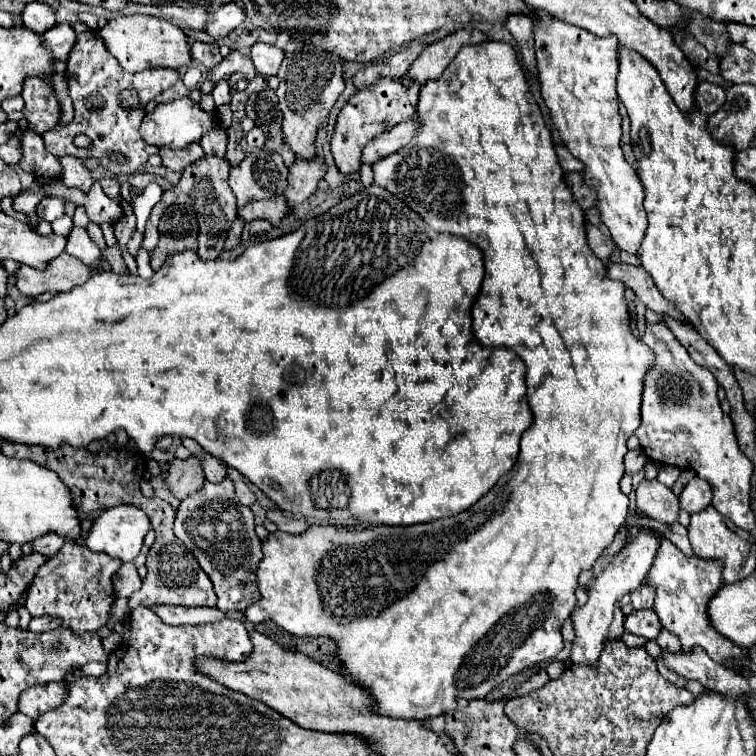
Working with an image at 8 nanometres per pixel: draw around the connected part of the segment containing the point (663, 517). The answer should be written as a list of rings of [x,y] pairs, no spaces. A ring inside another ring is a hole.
[[[644,479],[636,489],[636,507],[648,517],[672,525],[678,521],[678,497],[656,479]]]

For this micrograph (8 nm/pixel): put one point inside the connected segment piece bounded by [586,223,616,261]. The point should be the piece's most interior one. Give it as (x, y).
(602, 245)

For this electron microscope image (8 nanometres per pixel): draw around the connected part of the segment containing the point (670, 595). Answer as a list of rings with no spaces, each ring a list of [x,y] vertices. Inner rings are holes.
[[[662,537],[662,545],[648,573],[648,583],[656,587],[654,609],[662,627],[678,635],[684,651],[692,651],[692,647],[702,647],[714,661],[722,665],[736,667],[742,671],[750,669],[748,651],[736,649],[736,645],[732,645],[732,641],[728,641],[726,637],[720,637],[716,629],[712,629],[712,623],[708,621],[708,601],[724,585],[722,563],[718,559],[706,561],[698,557],[686,557],[676,545],[672,545],[668,539]]]

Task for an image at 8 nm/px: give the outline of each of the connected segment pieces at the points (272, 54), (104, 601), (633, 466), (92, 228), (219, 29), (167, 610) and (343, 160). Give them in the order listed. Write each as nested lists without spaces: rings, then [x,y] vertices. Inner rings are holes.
[[[254,43],[250,51],[254,69],[258,75],[270,77],[278,73],[280,63],[284,61],[284,51],[278,49],[276,45],[266,45],[266,43]]]
[[[66,541],[62,545],[62,549],[36,571],[36,577],[28,589],[24,607],[30,611],[32,617],[40,617],[46,613],[60,617],[62,625],[70,627],[78,635],[86,633],[86,631],[98,631],[110,619],[110,607],[116,601],[116,595],[112,589],[112,575],[120,569],[120,565],[122,565],[120,559],[114,559],[114,557],[104,555],[104,553],[94,553],[88,547],[78,545],[76,541]]]
[[[630,451],[628,455],[626,455],[626,465],[628,465],[628,475],[632,475],[632,473],[636,473],[638,469],[642,469],[644,467],[644,463],[648,461],[648,457],[642,453],[642,451]],[[628,461],[632,461],[632,463],[628,463]]]
[[[90,222],[87,227],[87,232],[90,238],[98,245],[101,251],[107,249],[103,233],[97,224]]]
[[[232,1],[222,5],[216,13],[212,13],[204,25],[204,31],[214,37],[214,39],[222,39],[226,37],[234,27],[238,27],[242,21],[246,19],[244,9],[240,3]]]
[[[154,605],[152,611],[168,625],[198,625],[214,623],[226,615],[218,607],[176,607],[176,605]]]
[[[382,77],[382,79],[378,79],[378,83],[358,91],[356,95],[350,97],[350,101],[344,105],[344,109],[338,115],[338,123],[336,123],[334,135],[332,135],[332,155],[334,155],[336,167],[340,169],[340,173],[344,173],[344,175],[356,173],[362,165],[362,161],[360,161],[362,147],[376,135],[380,135],[382,131],[386,131],[386,129],[394,127],[396,123],[410,119],[414,115],[416,103],[418,103],[418,91],[420,91],[420,85],[416,85],[416,83],[404,85],[402,77]]]

